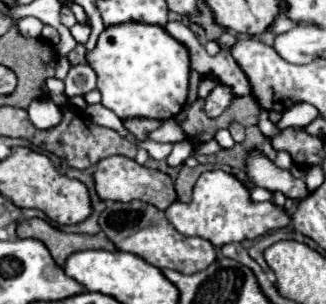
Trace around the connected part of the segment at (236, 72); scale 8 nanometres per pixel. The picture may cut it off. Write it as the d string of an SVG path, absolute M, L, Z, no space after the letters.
M168 21L164 29L170 37L180 41L188 49L192 71L198 71L202 77L215 77L220 83L232 87L235 95L244 96L251 93L248 78L230 53L220 51L218 55L210 57L196 39L196 35L178 21Z

